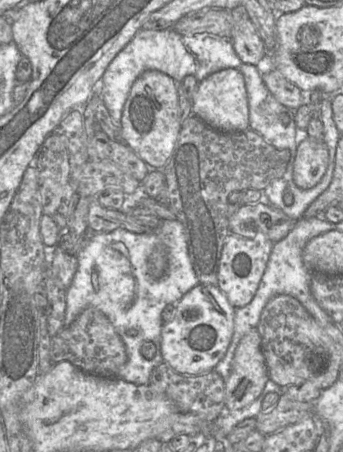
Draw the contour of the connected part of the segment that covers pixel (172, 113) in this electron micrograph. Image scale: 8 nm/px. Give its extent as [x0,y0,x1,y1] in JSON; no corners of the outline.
[121,71,181,169]

